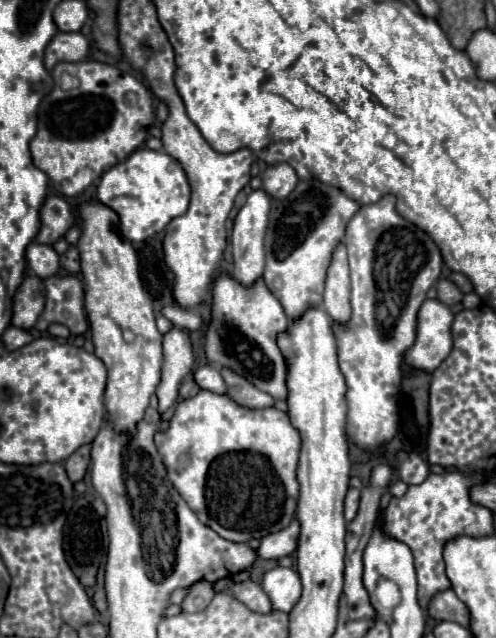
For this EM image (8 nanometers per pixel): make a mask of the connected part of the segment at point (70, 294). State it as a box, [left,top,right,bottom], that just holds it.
[36,277,88,335]

